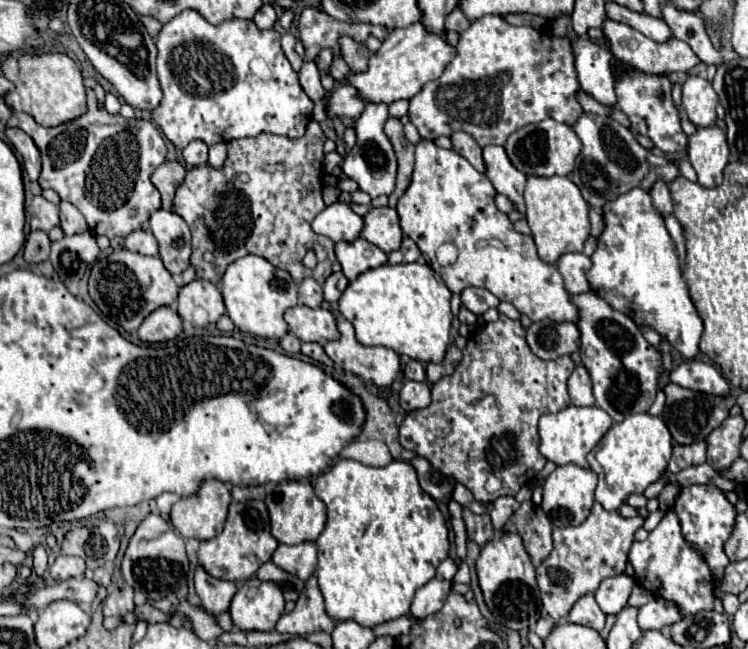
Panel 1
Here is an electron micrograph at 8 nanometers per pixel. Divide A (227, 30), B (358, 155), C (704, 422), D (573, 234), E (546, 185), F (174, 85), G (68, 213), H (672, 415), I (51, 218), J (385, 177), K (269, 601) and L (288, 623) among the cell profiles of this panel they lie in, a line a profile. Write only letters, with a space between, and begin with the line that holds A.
A F
B J
C H
D E
G
I
K
L

